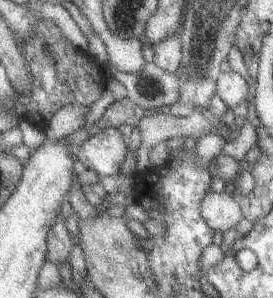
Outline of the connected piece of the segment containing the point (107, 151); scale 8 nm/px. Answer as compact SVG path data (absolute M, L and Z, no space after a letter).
M115 127L104 128L78 148L77 162L80 168L94 170L99 176L120 174L120 168L128 156L130 146L125 136Z

